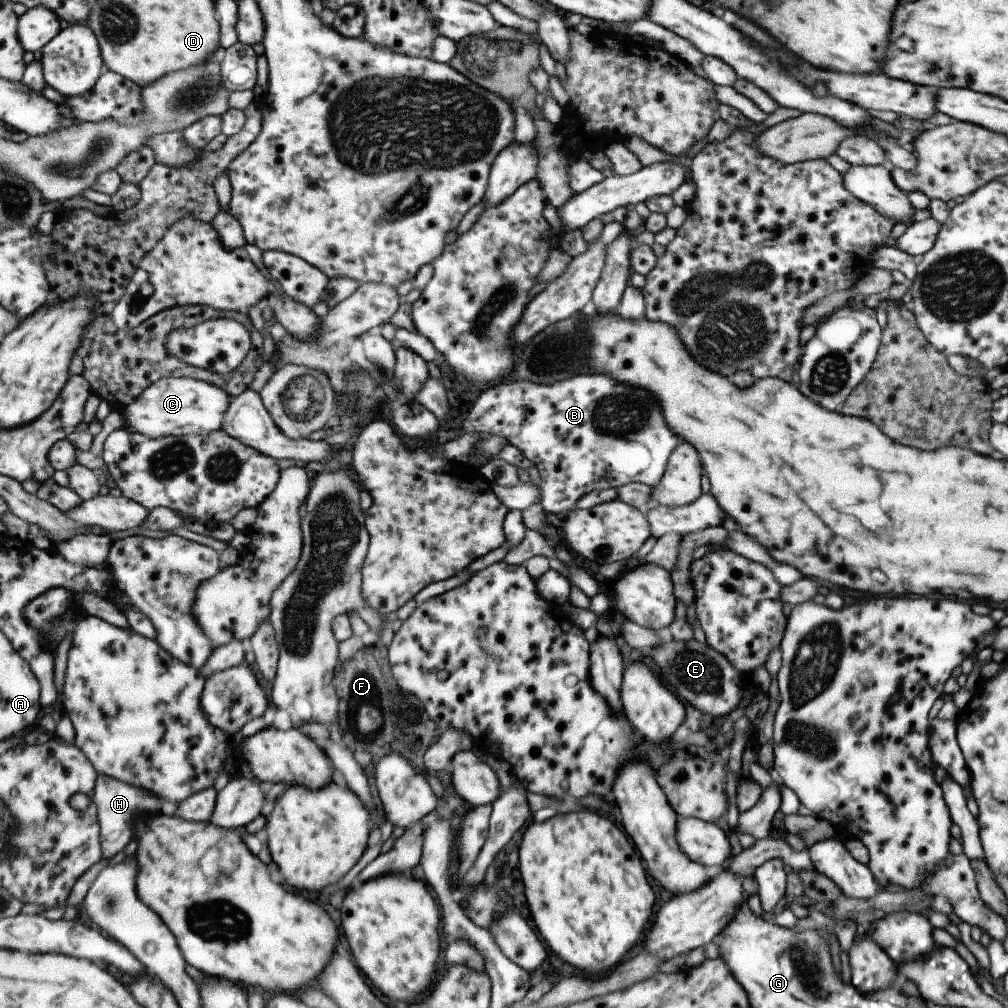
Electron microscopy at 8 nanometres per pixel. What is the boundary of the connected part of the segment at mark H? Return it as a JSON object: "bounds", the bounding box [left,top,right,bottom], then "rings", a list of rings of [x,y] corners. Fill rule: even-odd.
{"bounds":[93,776,163,861],"rings":[[[99,776],[93,801],[99,806],[104,858],[111,861],[123,854],[127,844],[136,838],[135,826],[139,820],[147,820],[147,818],[155,818],[163,814],[161,804],[156,799],[161,798],[149,790],[137,788],[133,784],[127,784],[111,776]]]}

